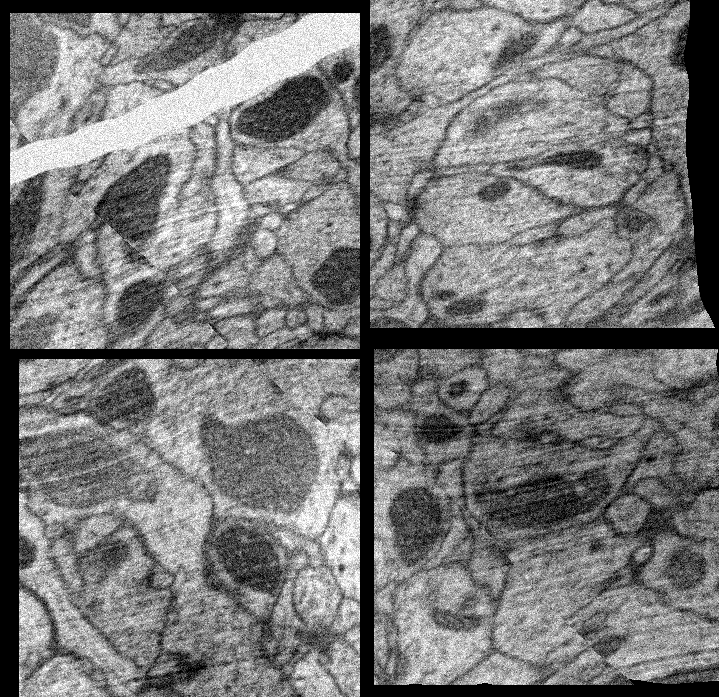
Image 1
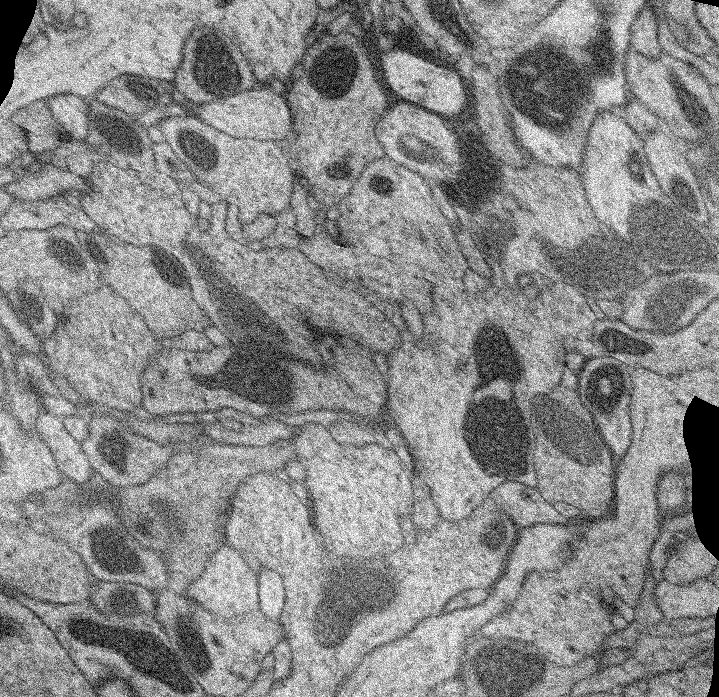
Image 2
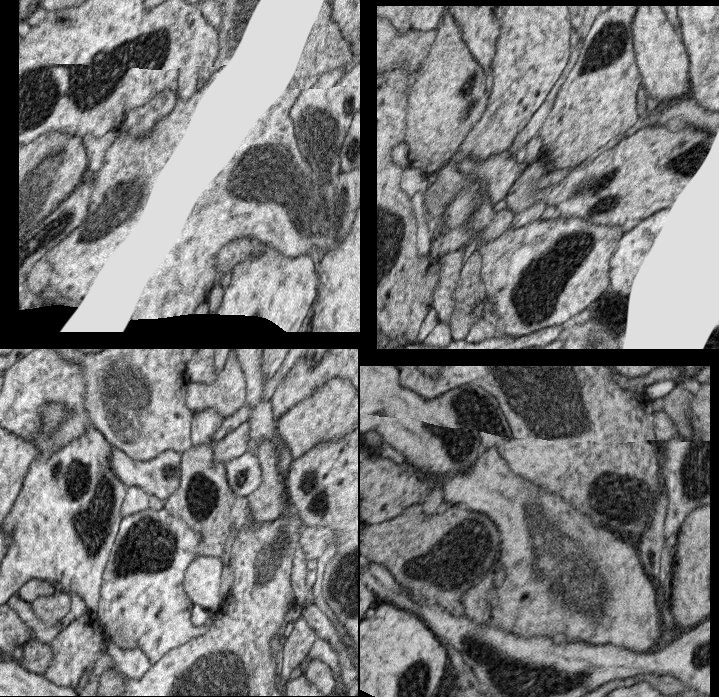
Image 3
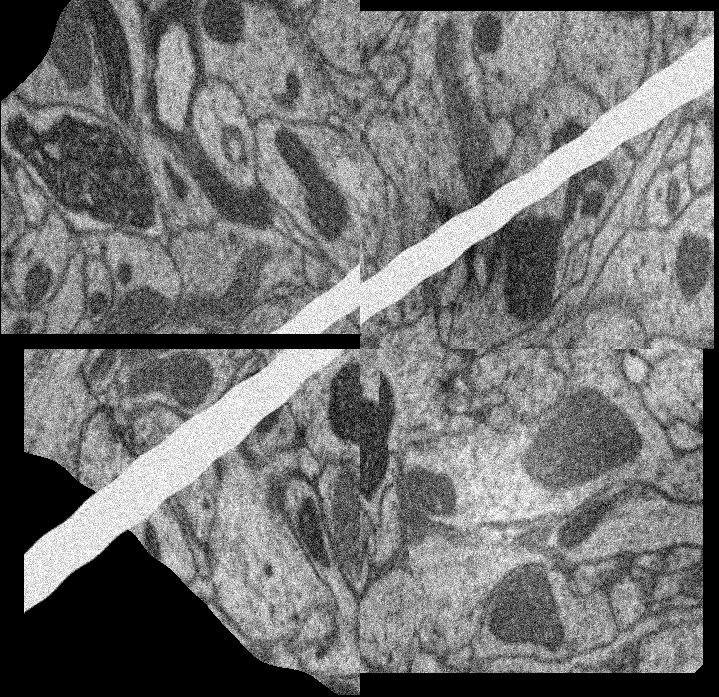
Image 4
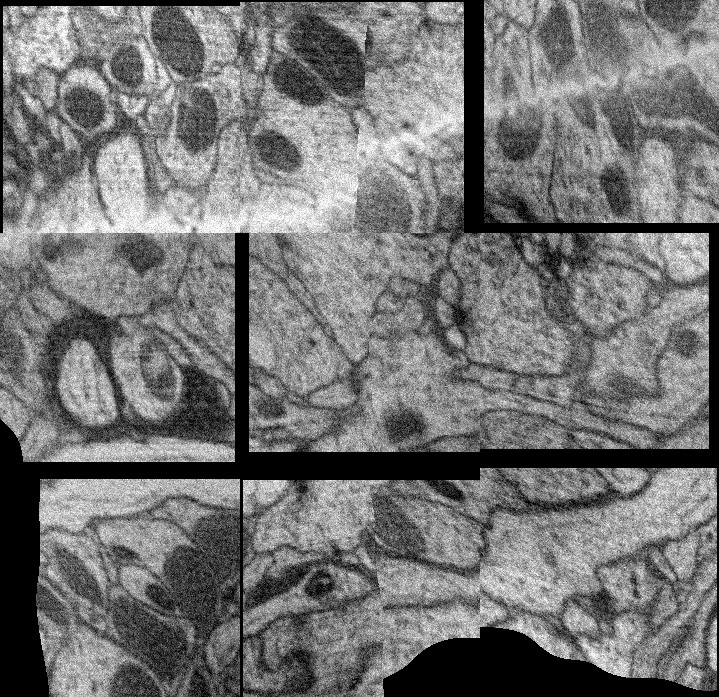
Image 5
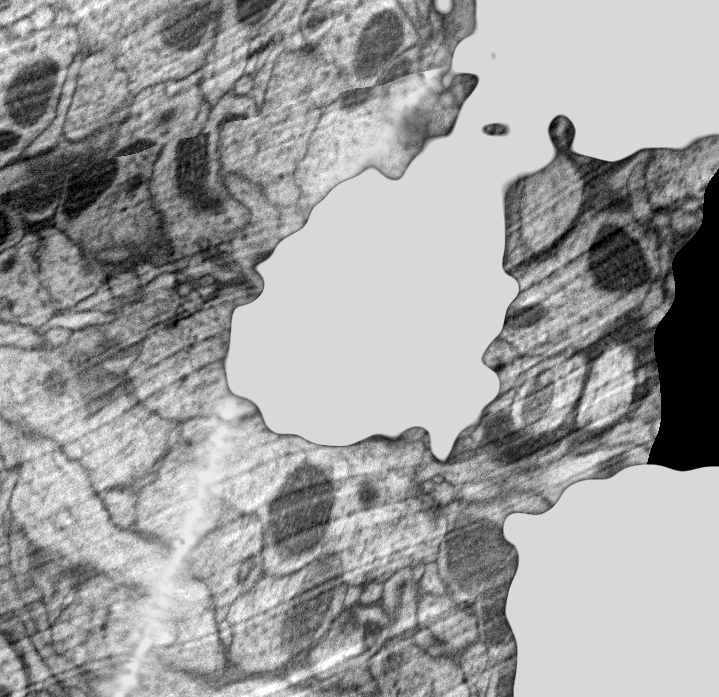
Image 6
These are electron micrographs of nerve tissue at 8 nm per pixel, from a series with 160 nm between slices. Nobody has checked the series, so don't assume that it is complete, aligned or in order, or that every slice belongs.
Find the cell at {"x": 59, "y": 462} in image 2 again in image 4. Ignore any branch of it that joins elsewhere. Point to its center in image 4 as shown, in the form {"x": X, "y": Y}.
{"x": 702, "y": 155}

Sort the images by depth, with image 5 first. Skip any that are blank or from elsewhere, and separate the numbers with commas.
5, 6, 2, 4, 3, 1

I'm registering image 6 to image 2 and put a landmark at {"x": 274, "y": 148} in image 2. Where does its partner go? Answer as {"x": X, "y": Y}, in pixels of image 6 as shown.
{"x": 526, "y": 227}

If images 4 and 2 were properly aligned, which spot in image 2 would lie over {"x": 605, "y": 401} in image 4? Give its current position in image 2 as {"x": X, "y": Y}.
{"x": 313, "y": 574}

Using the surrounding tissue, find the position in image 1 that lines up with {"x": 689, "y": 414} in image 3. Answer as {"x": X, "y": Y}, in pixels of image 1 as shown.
{"x": 199, "y": 338}

